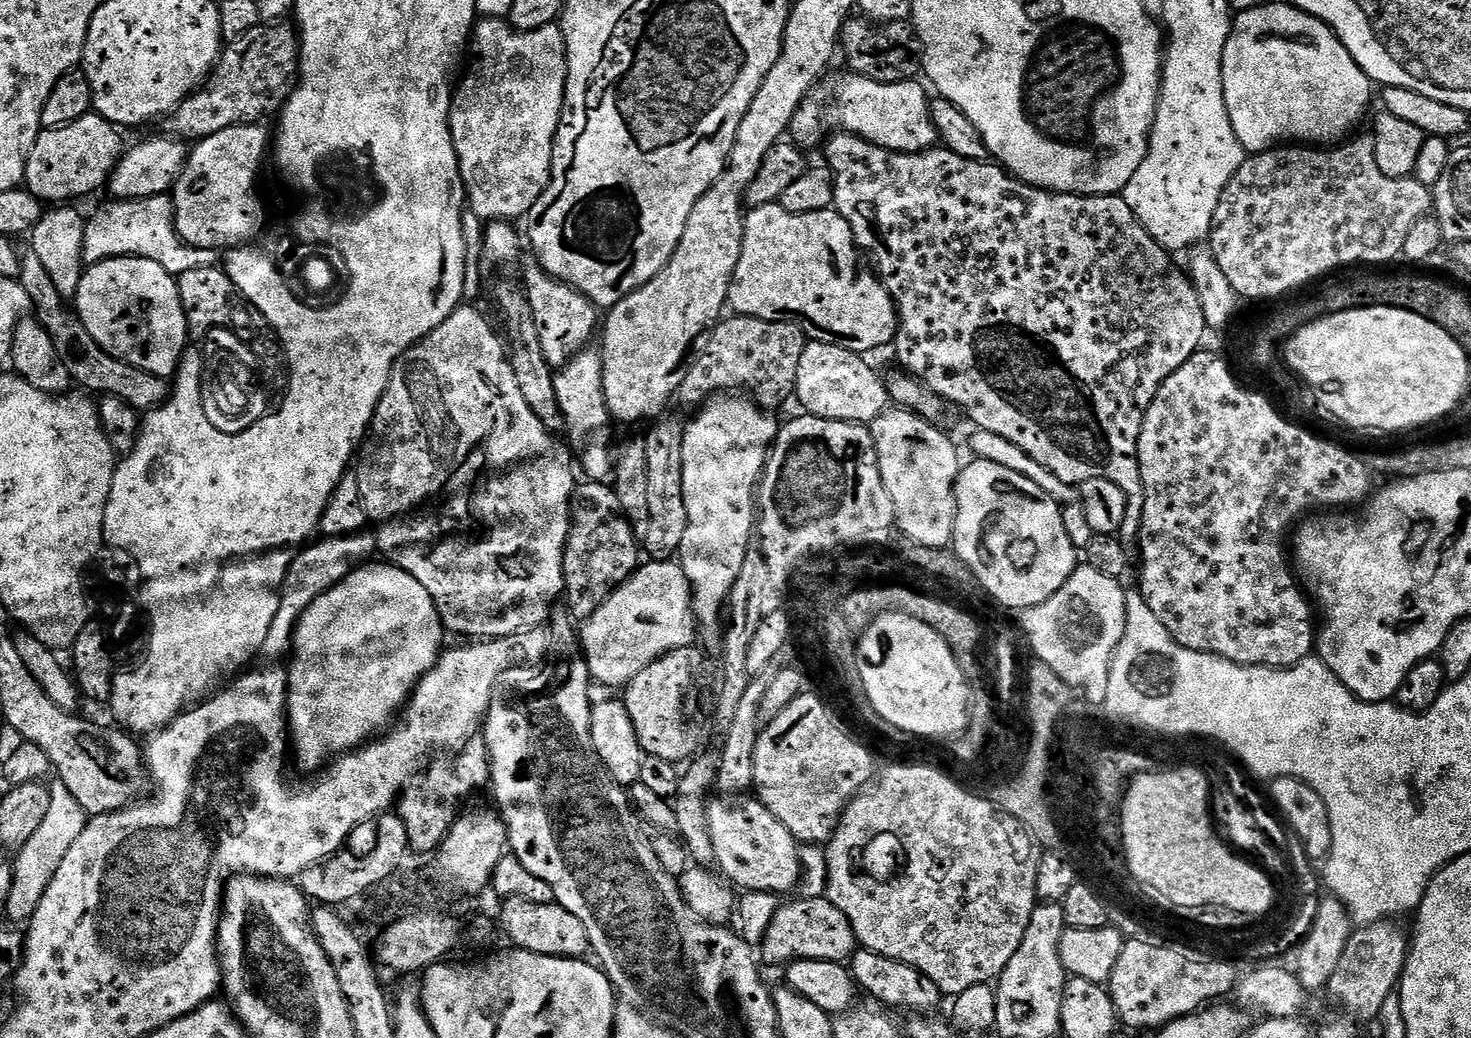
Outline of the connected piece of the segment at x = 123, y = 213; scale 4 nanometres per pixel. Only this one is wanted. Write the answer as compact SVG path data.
M171 195L151 196L145 200L117 200L97 210L87 221L84 258L89 265L116 256L144 256L158 262L171 276L179 277L186 270L215 268L222 256L215 248L195 248L185 244L176 232L176 210Z

